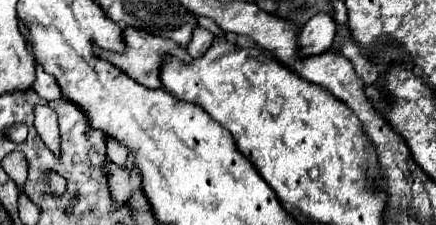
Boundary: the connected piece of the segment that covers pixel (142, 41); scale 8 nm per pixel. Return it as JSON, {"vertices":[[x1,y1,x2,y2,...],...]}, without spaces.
{"vertices":[[131,26,123,28,123,44,125,44,123,52,109,52,97,46,95,54,105,56,125,72,131,72,131,76,147,88,161,88,159,68,165,54,173,54,181,60,191,62,191,56,187,54,187,50,177,46,173,40,159,38]]}

